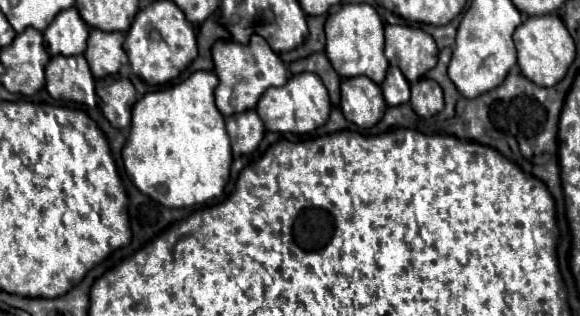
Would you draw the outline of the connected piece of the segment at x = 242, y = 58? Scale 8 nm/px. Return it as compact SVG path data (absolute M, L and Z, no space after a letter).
M252 34L248 44L240 44L234 40L216 40L216 44L212 46L212 60L214 72L220 78L220 84L214 92L216 106L224 116L254 108L264 90L288 82L288 70L284 60L258 34Z

